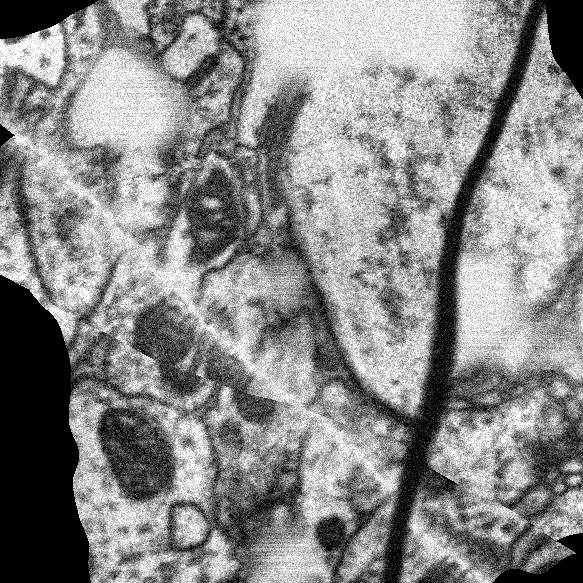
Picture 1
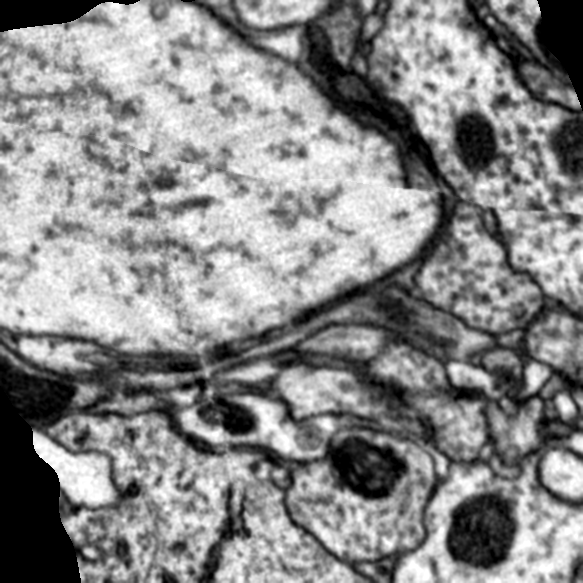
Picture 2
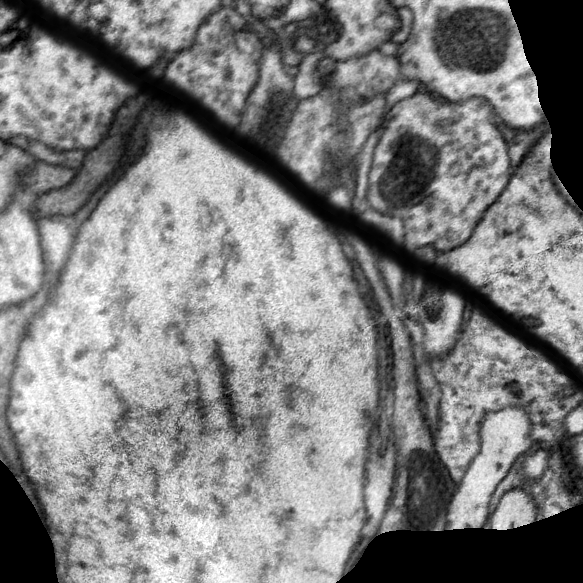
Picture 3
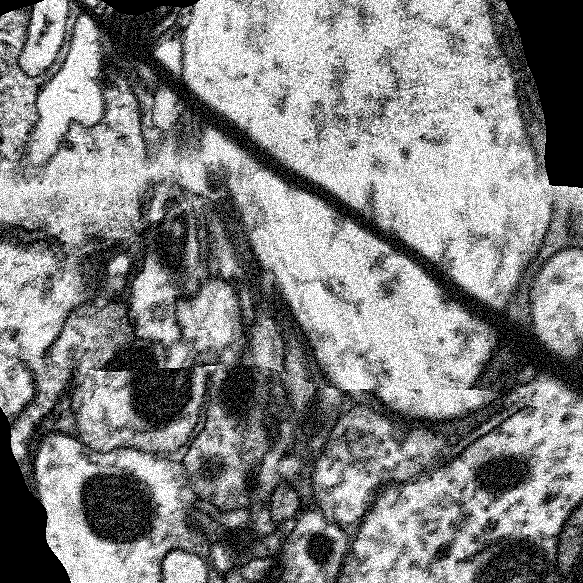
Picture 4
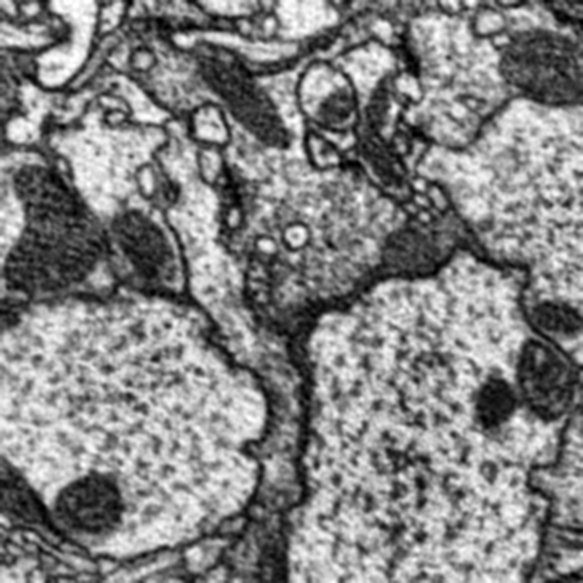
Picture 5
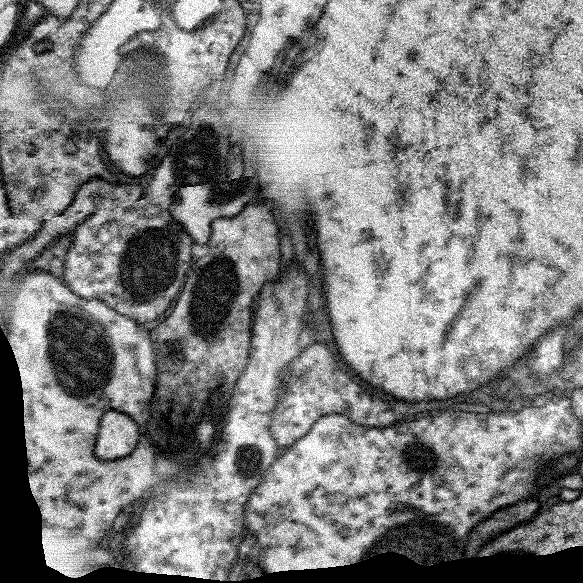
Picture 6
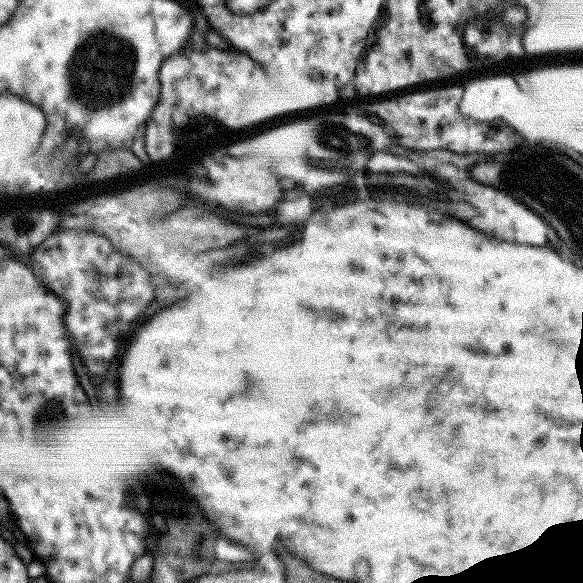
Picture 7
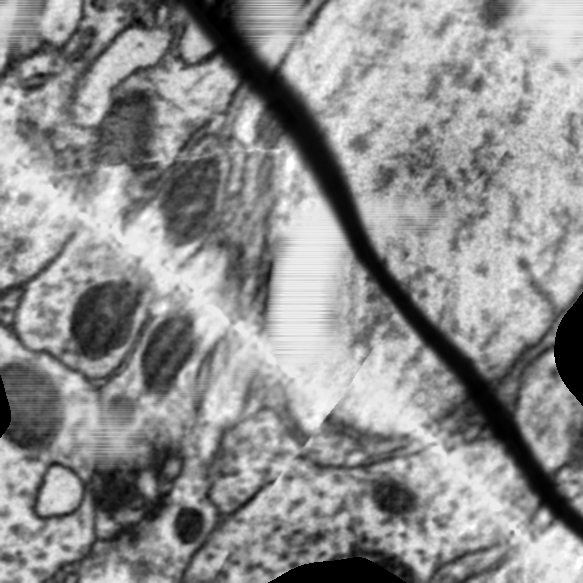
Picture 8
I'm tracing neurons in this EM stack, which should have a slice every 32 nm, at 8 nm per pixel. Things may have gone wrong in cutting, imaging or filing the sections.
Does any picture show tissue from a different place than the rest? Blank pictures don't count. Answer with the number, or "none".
5

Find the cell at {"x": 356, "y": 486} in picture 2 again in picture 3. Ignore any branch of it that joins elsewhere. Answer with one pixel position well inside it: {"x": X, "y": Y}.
{"x": 444, "y": 166}

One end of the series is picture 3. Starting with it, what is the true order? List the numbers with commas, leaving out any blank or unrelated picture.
3, 2, 7, 4, 8, 6, 1

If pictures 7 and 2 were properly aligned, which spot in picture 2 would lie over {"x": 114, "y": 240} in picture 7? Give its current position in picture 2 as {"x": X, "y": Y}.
{"x": 462, "y": 327}

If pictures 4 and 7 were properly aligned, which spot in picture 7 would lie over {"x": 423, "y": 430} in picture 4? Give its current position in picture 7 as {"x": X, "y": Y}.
{"x": 111, "y": 351}

